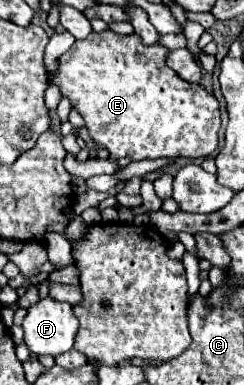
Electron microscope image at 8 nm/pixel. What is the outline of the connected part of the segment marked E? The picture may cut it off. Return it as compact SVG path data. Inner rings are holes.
M110 29L102 33L90 33L86 39L76 41L68 53L60 57L60 71L52 77L52 83L60 85L62 95L72 101L72 107L80 111L90 131L90 137L110 151L110 161L116 161L124 169L132 161L158 159L158 157L208 157L218 147L220 129L220 105L212 93L202 85L182 81L166 65L166 49L162 45L146 47L138 35L118 35Z

